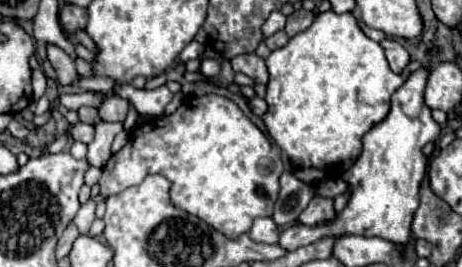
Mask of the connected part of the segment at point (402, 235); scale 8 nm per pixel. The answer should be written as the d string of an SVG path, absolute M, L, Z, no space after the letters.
M421 65L417 71L409 73L401 89L391 97L389 115L379 121L365 137L363 151L353 167L343 175L351 185L349 205L337 215L333 223L321 223L317 227L305 227L295 223L281 233L279 247L285 251L295 251L303 245L315 243L325 235L371 235L393 243L405 245L411 237L411 219L419 207L419 185L427 171L427 157L423 153L425 143L435 141L441 133L439 123L431 117L431 109L423 101L423 91L427 85L431 65Z

